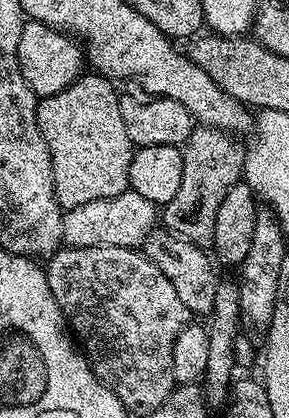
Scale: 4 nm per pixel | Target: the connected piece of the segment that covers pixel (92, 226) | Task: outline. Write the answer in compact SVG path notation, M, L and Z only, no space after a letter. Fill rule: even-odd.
M129 188L112 198L93 200L81 208L66 211L63 215L63 242L67 246L77 248L97 248L98 246L139 248L152 237L151 229L154 228L155 222L157 226L155 203L145 200L145 196Z

